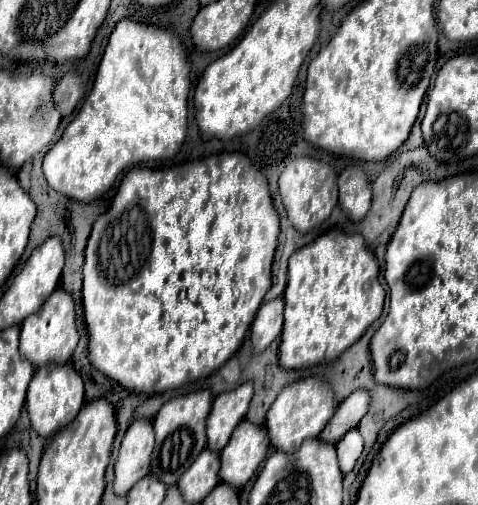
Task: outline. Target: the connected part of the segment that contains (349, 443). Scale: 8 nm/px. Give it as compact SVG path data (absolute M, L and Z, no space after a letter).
M351 429L341 437L341 441L335 445L337 447L337 457L339 457L339 467L343 473L349 473L357 459L363 453L363 437L357 429Z

